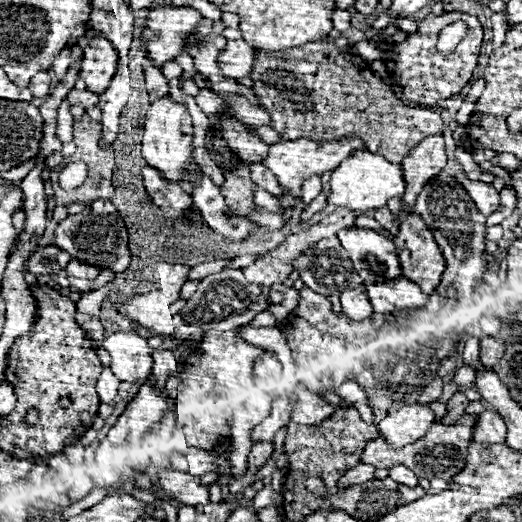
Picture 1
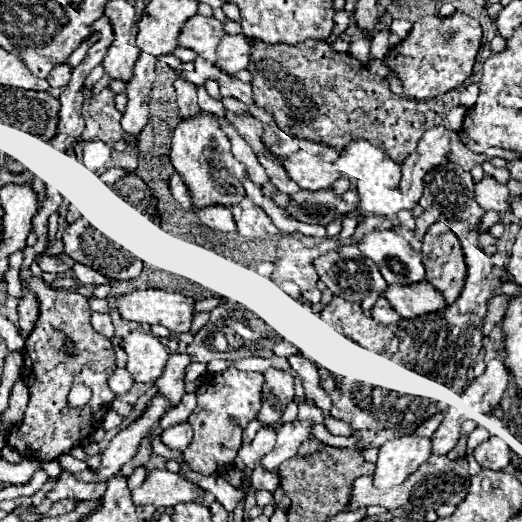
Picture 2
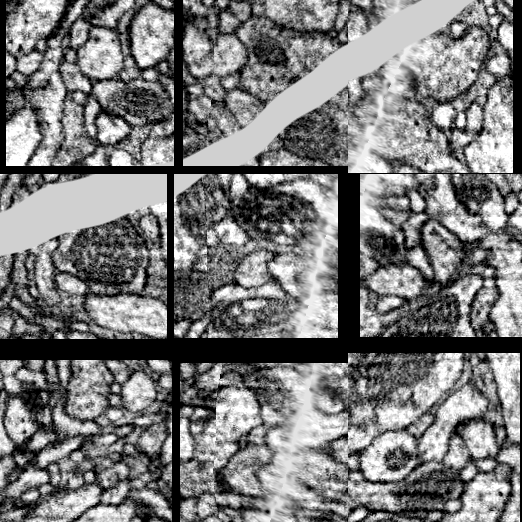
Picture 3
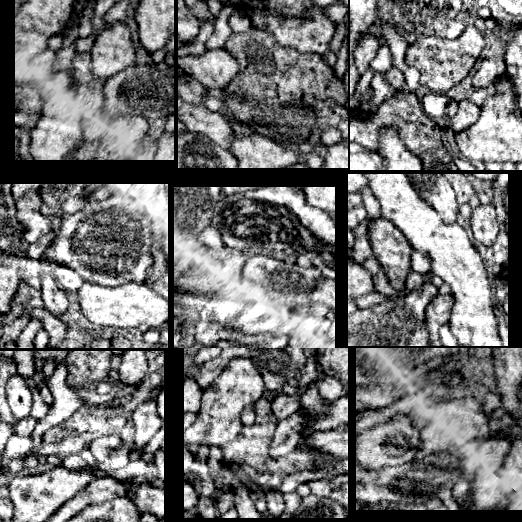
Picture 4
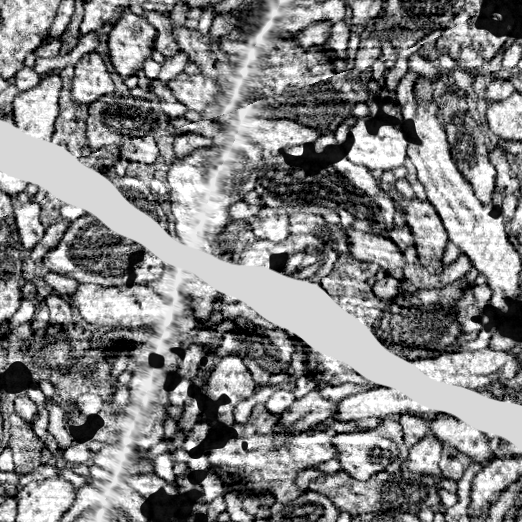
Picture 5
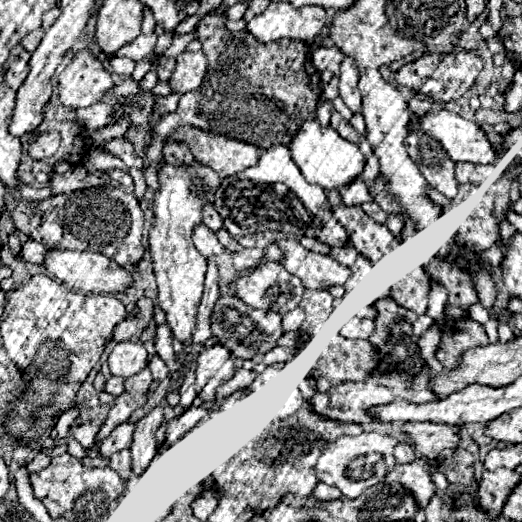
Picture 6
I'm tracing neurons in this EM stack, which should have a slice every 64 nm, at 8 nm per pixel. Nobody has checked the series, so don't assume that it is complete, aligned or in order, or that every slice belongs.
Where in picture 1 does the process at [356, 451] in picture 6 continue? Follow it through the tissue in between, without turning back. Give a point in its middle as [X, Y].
[406, 427]

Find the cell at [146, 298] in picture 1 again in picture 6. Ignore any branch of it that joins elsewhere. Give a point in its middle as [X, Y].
[91, 272]

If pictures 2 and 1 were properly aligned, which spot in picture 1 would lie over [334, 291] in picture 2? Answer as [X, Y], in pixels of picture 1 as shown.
[303, 285]

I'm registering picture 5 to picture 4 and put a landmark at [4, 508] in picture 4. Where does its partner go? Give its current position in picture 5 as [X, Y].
[11, 516]

